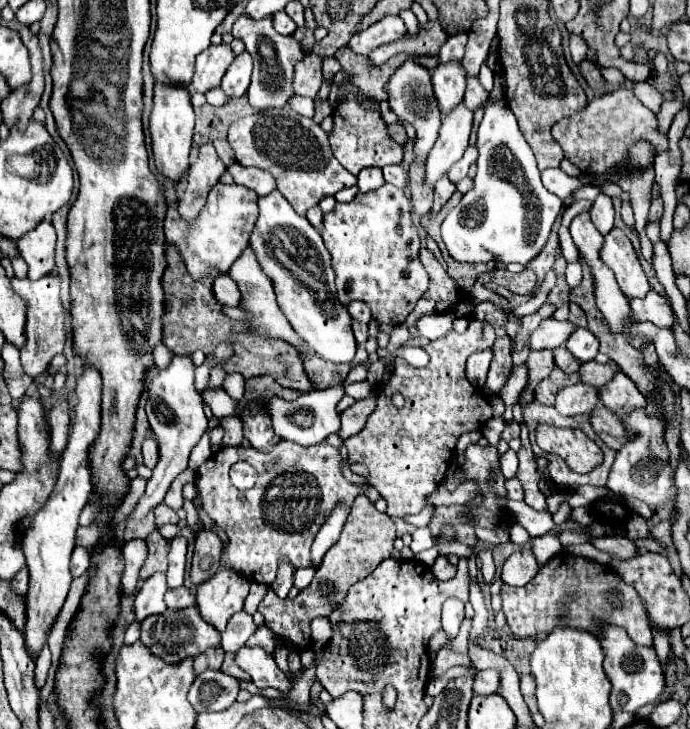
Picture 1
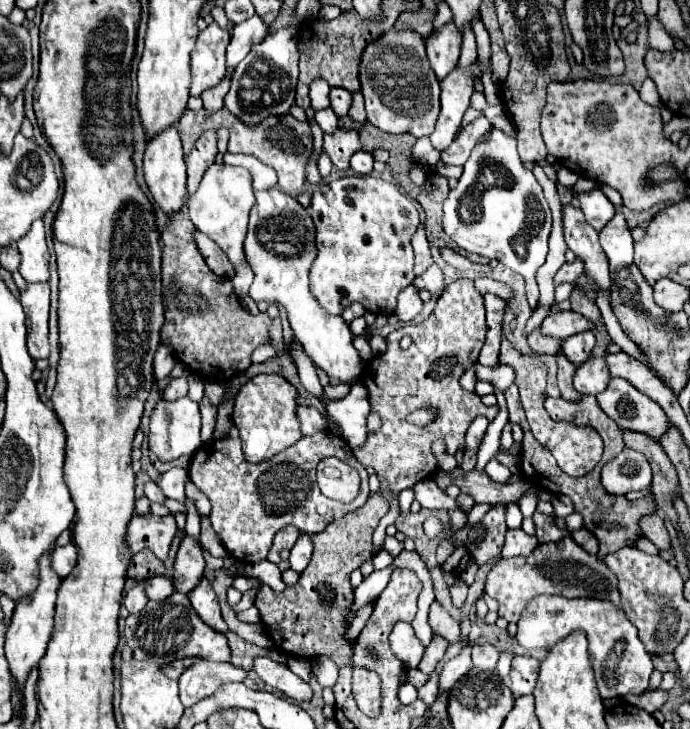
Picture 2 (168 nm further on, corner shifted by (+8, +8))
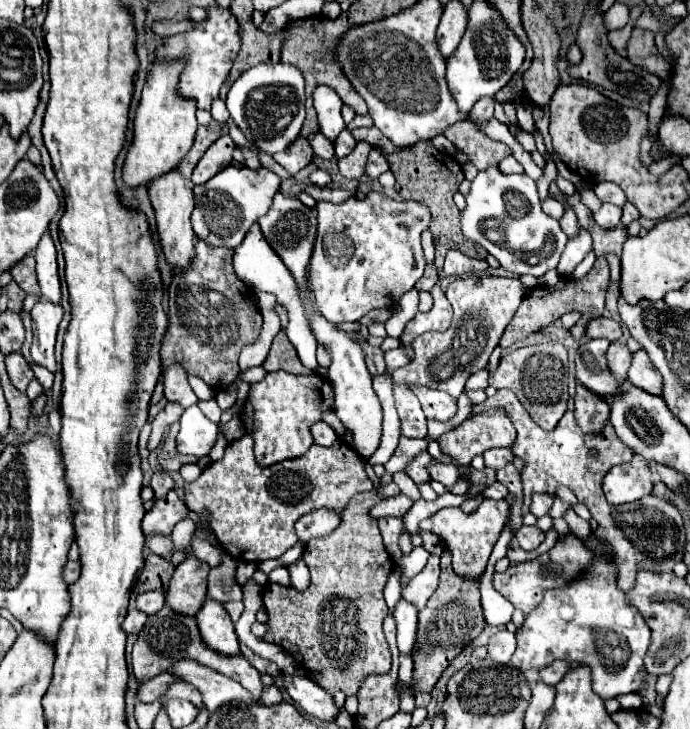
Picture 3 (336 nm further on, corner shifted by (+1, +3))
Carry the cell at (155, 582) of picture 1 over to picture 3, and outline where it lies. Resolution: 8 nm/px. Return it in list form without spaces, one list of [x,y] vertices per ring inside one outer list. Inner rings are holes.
[[[137,608],[135,610],[129,610],[129,614],[127,614],[125,622],[123,622],[123,630],[127,634],[137,634],[143,628],[145,622],[147,622],[147,614],[145,612],[139,612]]]

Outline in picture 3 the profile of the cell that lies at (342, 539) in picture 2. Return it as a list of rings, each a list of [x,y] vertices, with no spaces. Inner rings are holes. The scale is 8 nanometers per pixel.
[[[373,488],[351,498],[335,532],[307,542],[303,560],[311,570],[311,586],[301,592],[281,584],[263,586],[267,608],[267,642],[281,646],[297,664],[321,674],[319,686],[329,694],[341,690],[355,696],[367,674],[387,674],[391,652],[383,636],[383,618],[389,608],[383,600],[383,586],[393,570],[393,562],[383,546],[377,520],[369,510],[383,502]]]

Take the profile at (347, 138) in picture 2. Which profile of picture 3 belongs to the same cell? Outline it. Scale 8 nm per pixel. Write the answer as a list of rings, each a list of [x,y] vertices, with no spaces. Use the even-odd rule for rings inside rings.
[[[357,142],[357,146],[353,148],[351,154],[339,158],[339,172],[349,180],[351,178],[361,178],[369,150],[371,150],[371,146],[367,142]]]

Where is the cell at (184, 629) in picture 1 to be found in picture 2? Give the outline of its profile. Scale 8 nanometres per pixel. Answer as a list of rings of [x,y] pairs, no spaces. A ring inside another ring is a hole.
[[[174,593],[162,601],[148,601],[140,615],[128,615],[124,629],[126,645],[132,649],[138,661],[152,661],[156,665],[166,665],[184,657],[200,657],[204,661],[230,661],[230,647],[226,635],[212,631],[198,619],[196,611],[188,601],[188,595]]]

